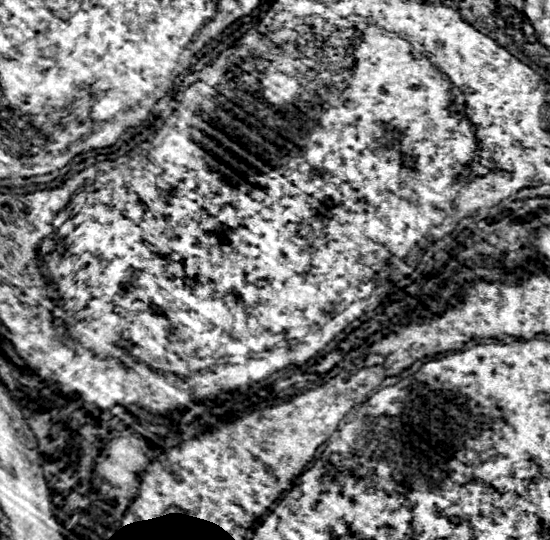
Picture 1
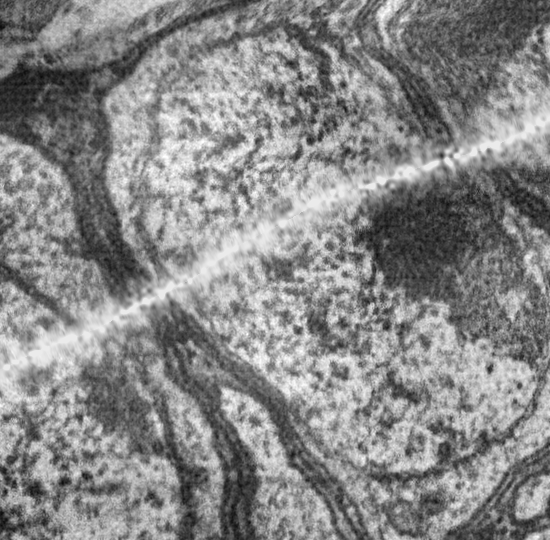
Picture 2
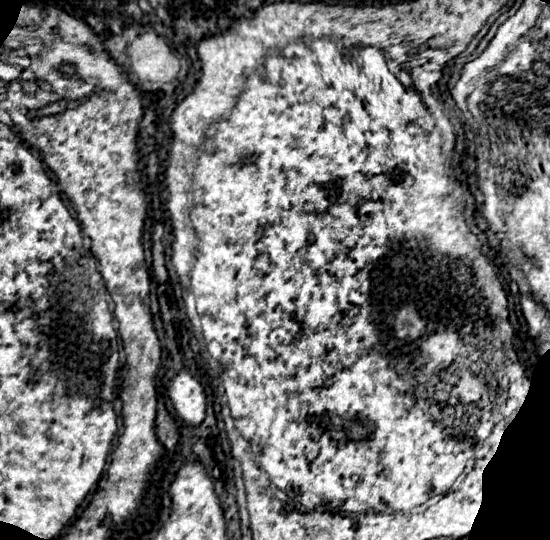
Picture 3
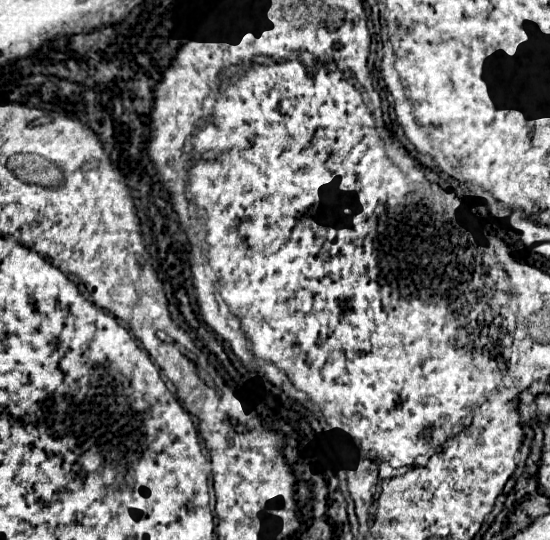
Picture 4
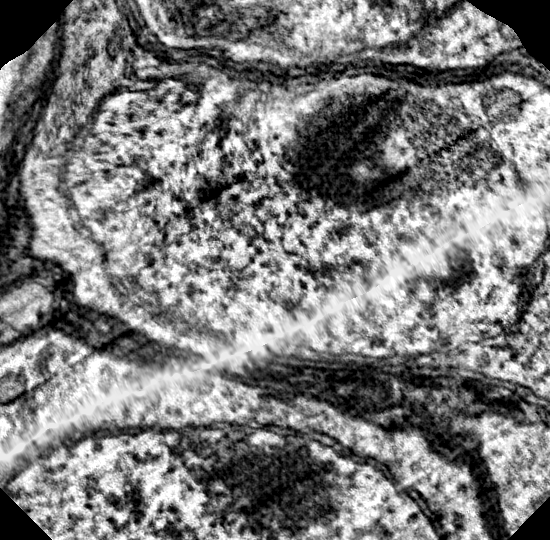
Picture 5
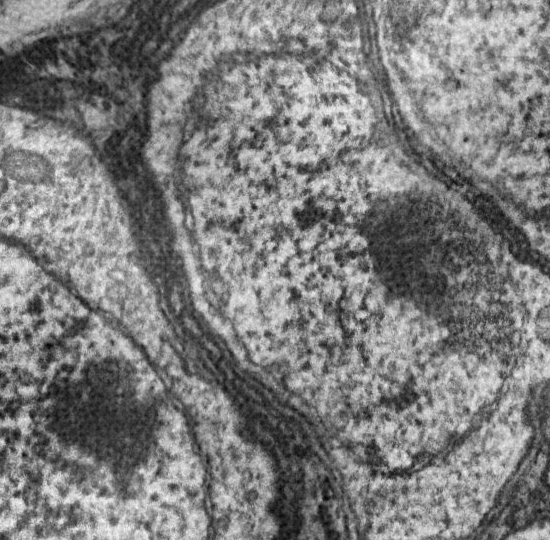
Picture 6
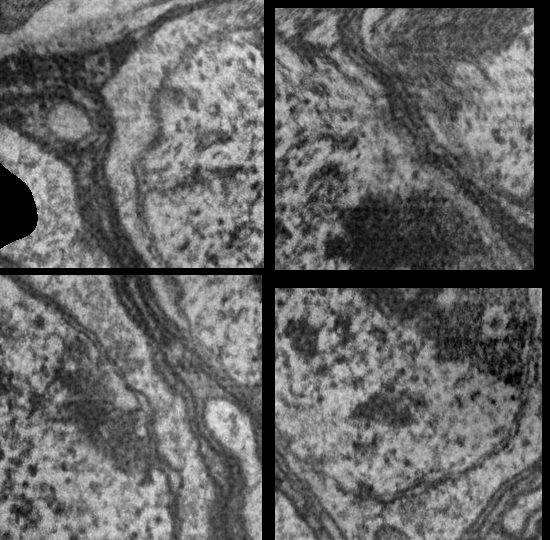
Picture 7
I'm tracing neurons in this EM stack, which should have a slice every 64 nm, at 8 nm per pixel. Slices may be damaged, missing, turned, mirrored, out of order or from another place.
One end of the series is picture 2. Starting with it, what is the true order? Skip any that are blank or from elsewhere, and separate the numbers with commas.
2, 7, 3, 5, 1, 6, 4

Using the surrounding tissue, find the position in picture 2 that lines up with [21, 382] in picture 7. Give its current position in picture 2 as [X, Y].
[40, 371]

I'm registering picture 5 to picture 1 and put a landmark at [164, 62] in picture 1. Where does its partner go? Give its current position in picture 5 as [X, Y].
[334, 49]

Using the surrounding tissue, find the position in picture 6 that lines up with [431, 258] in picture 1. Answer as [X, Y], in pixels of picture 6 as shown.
[285, 426]

